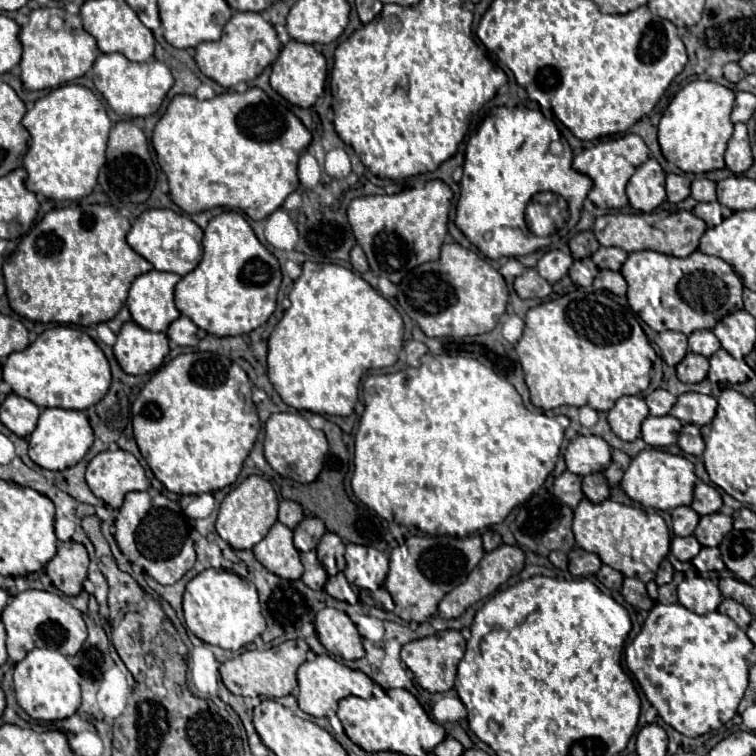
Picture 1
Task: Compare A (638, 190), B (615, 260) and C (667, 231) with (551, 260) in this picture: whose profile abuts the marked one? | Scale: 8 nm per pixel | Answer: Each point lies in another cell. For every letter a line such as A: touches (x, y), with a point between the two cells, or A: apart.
A: apart
B: apart
C: apart

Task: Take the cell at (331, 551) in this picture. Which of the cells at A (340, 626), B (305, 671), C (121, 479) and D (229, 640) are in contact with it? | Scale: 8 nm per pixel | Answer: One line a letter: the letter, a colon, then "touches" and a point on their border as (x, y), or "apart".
A: apart
B: apart
C: apart
D: apart

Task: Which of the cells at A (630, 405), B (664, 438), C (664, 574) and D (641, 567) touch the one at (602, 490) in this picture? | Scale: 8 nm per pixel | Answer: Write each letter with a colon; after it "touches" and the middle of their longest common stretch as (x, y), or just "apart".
A: apart
B: apart
C: apart
D: touches (595, 502)

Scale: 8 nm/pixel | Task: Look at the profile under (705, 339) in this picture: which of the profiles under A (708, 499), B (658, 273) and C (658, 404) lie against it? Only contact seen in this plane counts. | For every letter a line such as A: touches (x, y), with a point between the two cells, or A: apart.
A: apart
B: touches (699, 329)
C: apart

